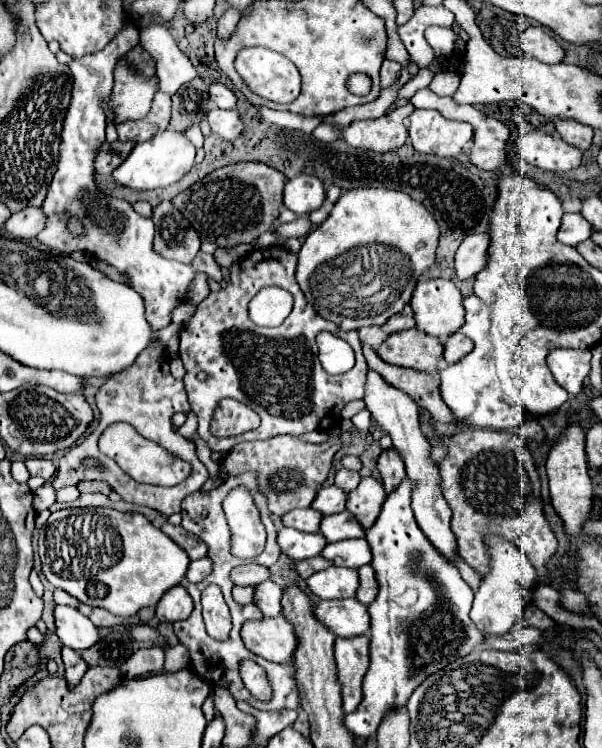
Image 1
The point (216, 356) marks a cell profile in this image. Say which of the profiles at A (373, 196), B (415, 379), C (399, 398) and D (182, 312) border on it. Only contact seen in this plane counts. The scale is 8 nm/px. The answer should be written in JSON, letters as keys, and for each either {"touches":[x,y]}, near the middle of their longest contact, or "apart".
{"A":{"touches":[311,305]},"B":{"touches":[364,357]},"C":{"touches":[363,384]},"D":{"touches":[190,315]}}

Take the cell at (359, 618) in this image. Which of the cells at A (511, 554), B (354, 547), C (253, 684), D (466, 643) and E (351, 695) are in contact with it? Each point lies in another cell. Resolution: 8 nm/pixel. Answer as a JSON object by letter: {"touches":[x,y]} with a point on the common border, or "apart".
{"A":"apart","B":"apart","C":"apart","D":{"touches":[370,619]},"E":{"touches":[352,637]}}

